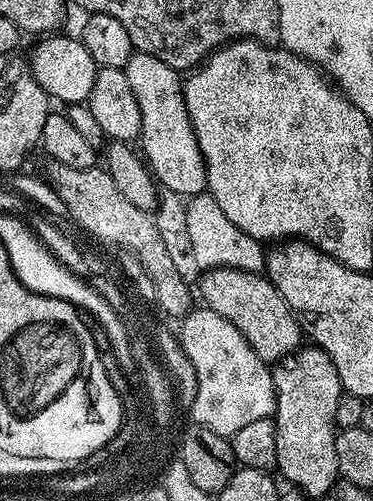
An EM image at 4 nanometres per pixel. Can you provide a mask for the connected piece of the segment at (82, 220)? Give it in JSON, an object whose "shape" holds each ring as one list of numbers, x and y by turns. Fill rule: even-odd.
{"shape":[[48,160,46,164,46,184,51,186,55,197,59,196,59,201,67,208,68,215,76,221,75,225,84,234,92,233,96,237,94,238,96,242,104,241,104,246,116,245,119,249,128,249,132,253,130,256,139,261,141,268,153,281,158,308,164,314,167,312,169,316,176,319,186,317,193,308,191,302,193,289,173,264,157,229,154,216,141,211,141,207,133,207,133,203,129,203,129,199,125,199,125,195,117,191,117,186,113,184,113,179,108,175,106,168,74,169,65,167,65,163,57,163,53,160],[97,203,102,203,101,211,97,211]]}

